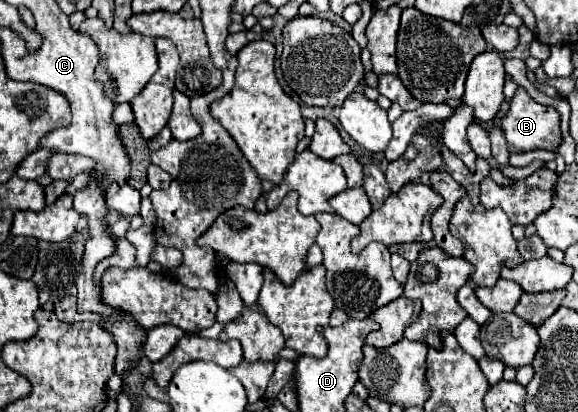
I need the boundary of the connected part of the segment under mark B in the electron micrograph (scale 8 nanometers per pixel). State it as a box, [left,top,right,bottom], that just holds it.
[500,88,562,154]

